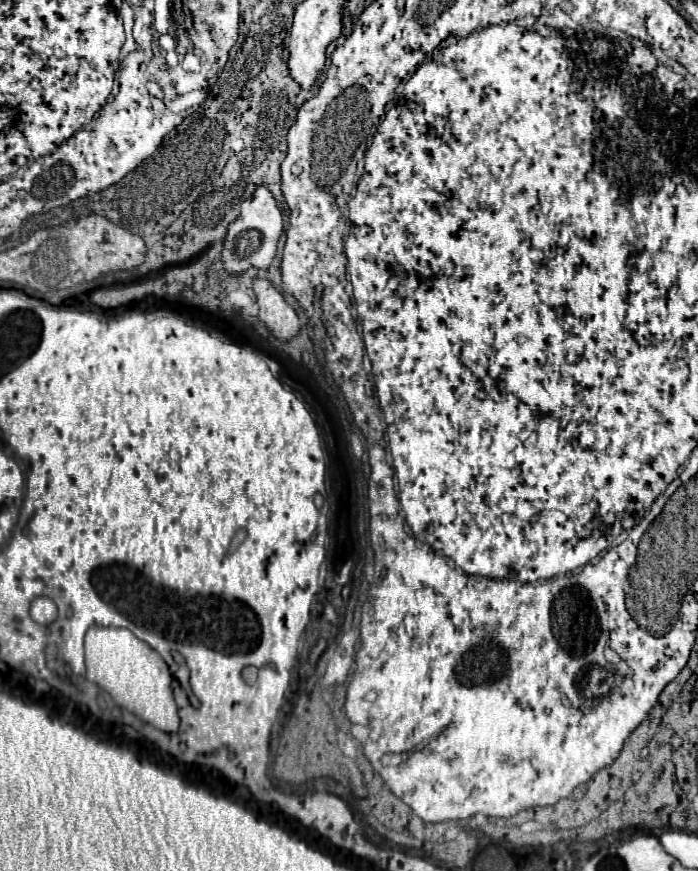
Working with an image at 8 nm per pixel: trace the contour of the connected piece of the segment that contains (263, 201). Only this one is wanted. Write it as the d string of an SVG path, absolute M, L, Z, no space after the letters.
M257 187L253 197L245 199L241 203L239 217L229 223L229 231L225 235L223 251L221 251L221 261L223 261L225 273L231 277L241 277L251 267L267 269L275 257L281 231L283 231L283 217L281 217L281 211L279 211L271 191L265 187Z

